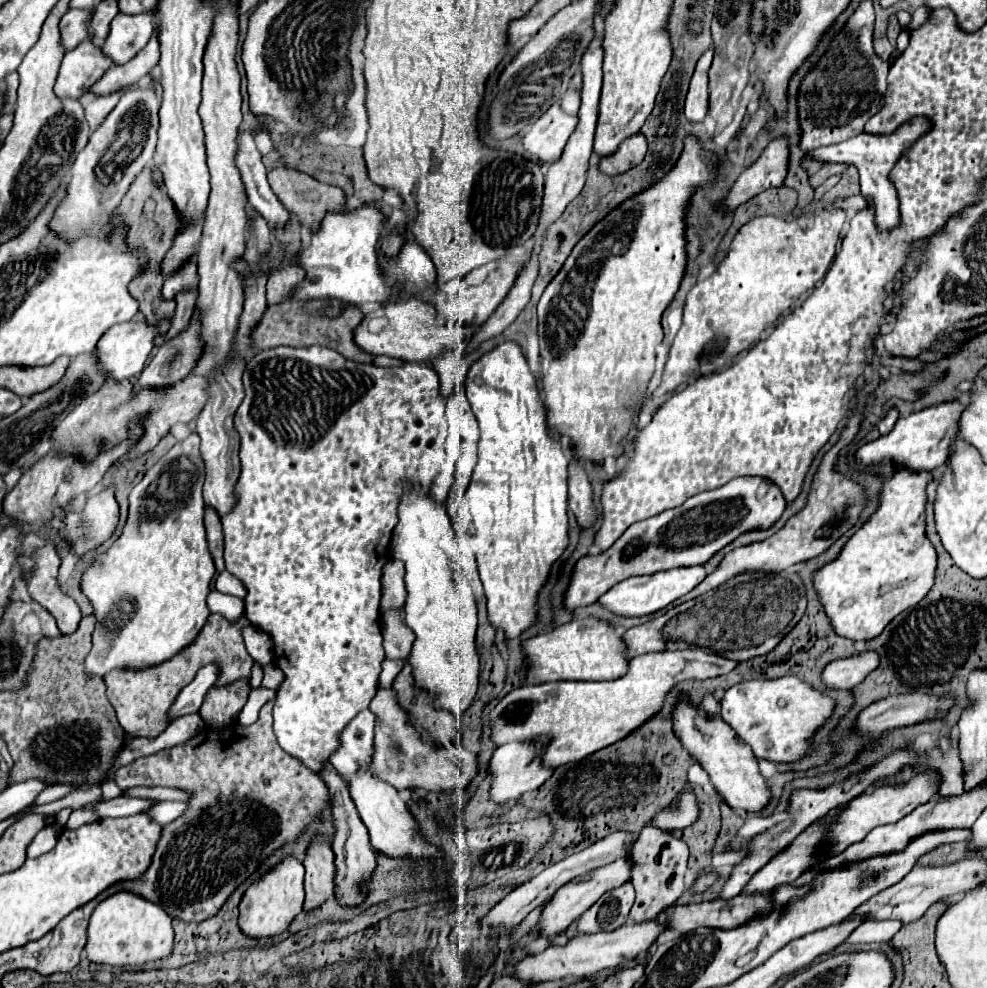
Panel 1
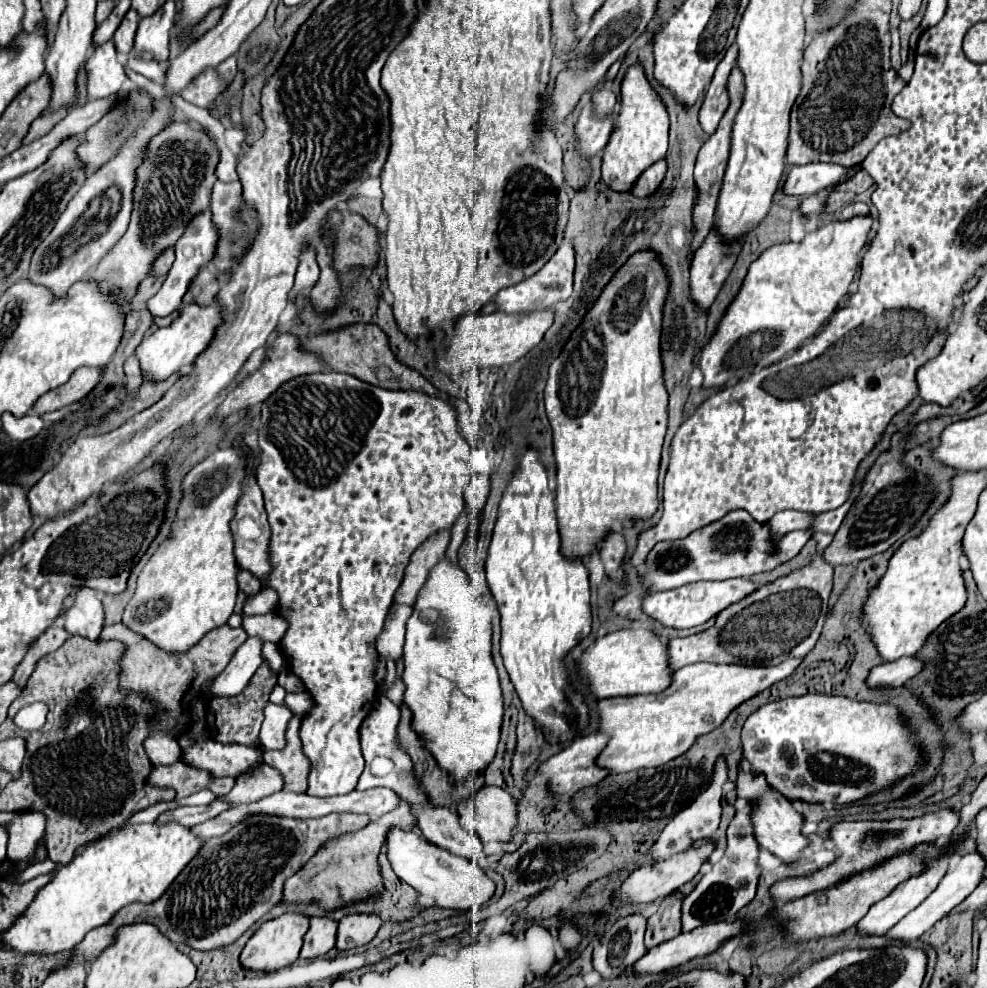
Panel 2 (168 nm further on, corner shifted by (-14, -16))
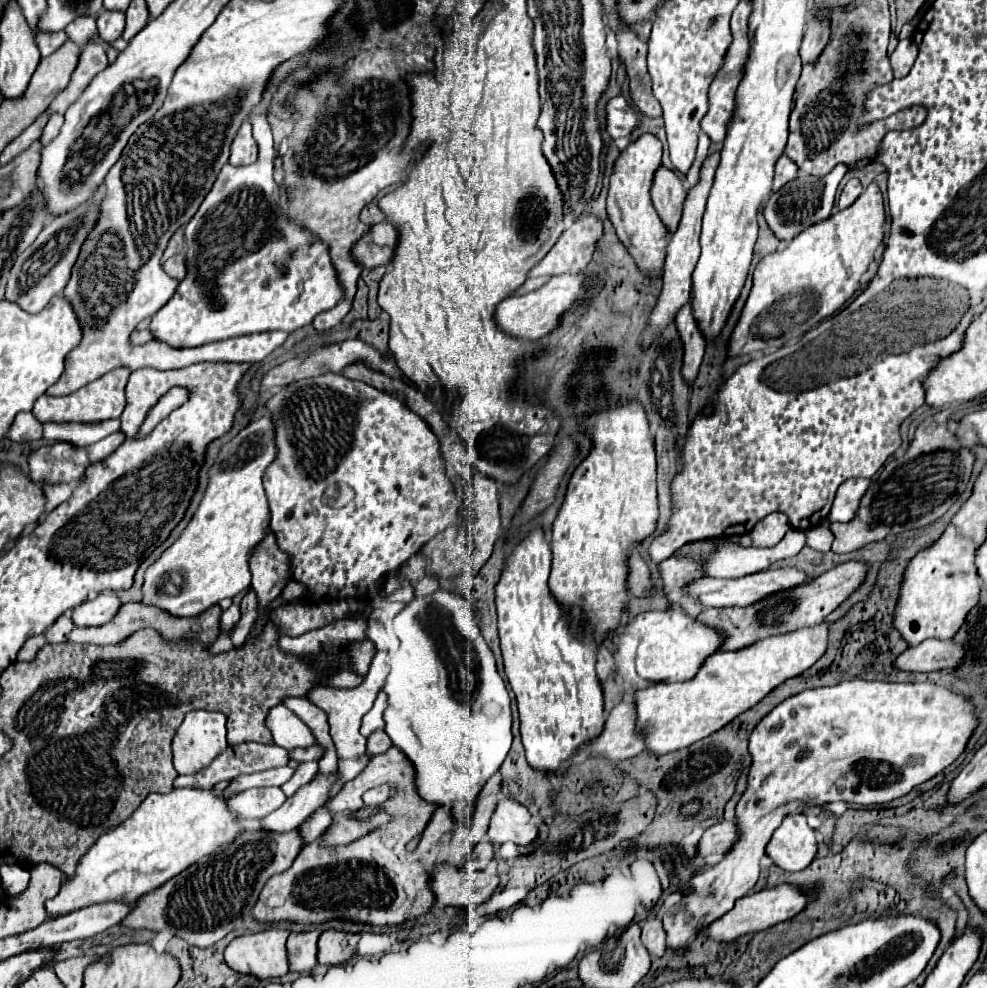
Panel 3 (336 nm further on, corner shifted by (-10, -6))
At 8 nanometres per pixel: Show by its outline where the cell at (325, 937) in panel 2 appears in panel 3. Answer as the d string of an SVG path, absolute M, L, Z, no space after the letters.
M319 930L297 934L291 932L287 938L287 956L291 972L311 972L317 966L317 938Z

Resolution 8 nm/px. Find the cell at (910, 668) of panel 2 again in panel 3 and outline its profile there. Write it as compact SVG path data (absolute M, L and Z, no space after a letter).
M931 638L907 648L895 660L895 666L905 672L935 672L955 668L959 662L963 662L963 646L955 646L953 640Z

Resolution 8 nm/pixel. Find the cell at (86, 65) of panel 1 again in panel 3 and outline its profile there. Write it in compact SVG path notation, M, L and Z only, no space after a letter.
M103 10L97 16L97 30L99 30L101 38L107 42L117 40L123 34L123 26L125 26L125 12Z

